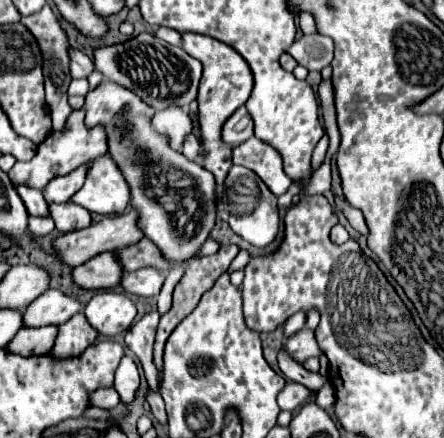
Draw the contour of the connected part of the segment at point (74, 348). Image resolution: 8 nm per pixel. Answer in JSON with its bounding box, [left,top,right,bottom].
[47,312,99,360]

